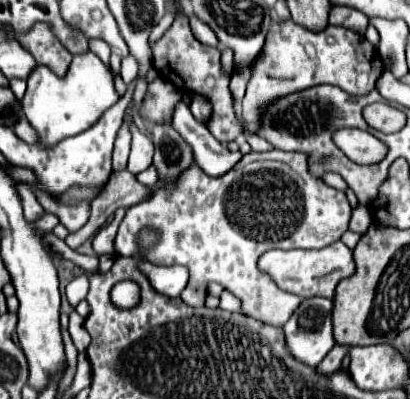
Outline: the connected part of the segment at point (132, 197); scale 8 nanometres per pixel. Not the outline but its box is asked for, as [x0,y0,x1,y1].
[65,171,157,249]

